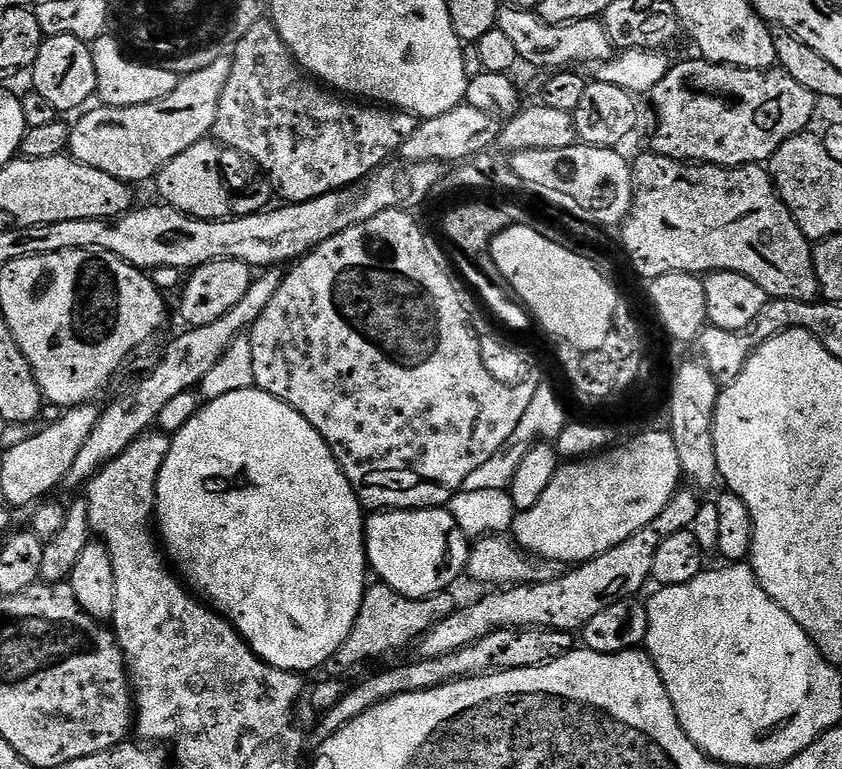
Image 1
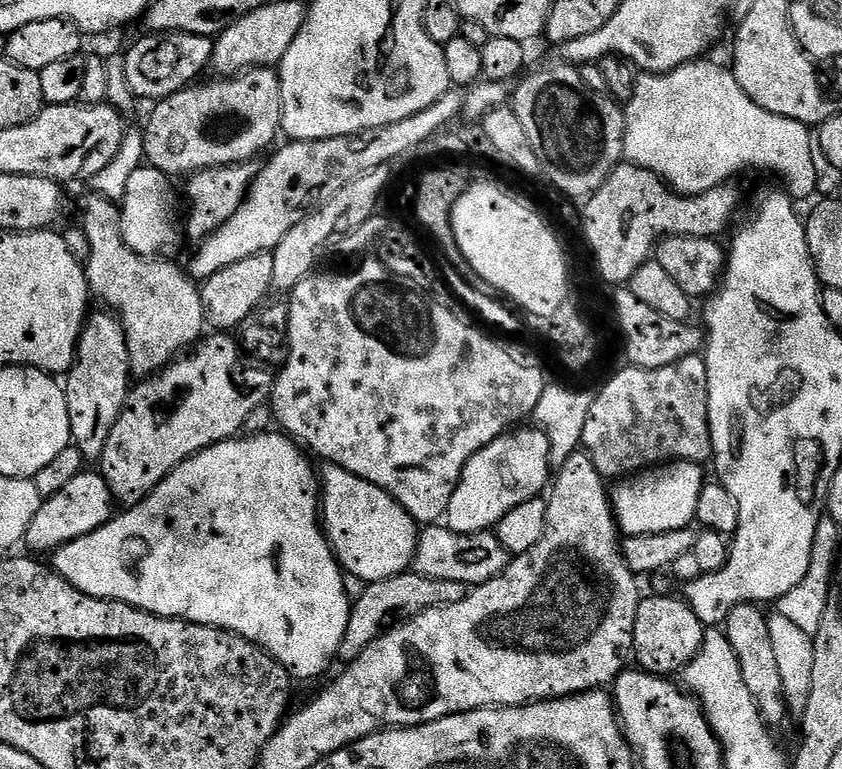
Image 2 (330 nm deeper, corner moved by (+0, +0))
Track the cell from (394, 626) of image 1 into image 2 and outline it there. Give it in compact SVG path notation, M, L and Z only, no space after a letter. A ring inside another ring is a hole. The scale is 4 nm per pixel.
M411 570L403 572L400 576L367 585L365 593L352 604L346 634L342 634L339 659L341 661L344 659L344 662L358 659L385 632L406 623L407 620L412 620L418 614L431 608L454 606L454 602L462 602L462 598L466 598L469 591L469 585L462 582L426 578Z

